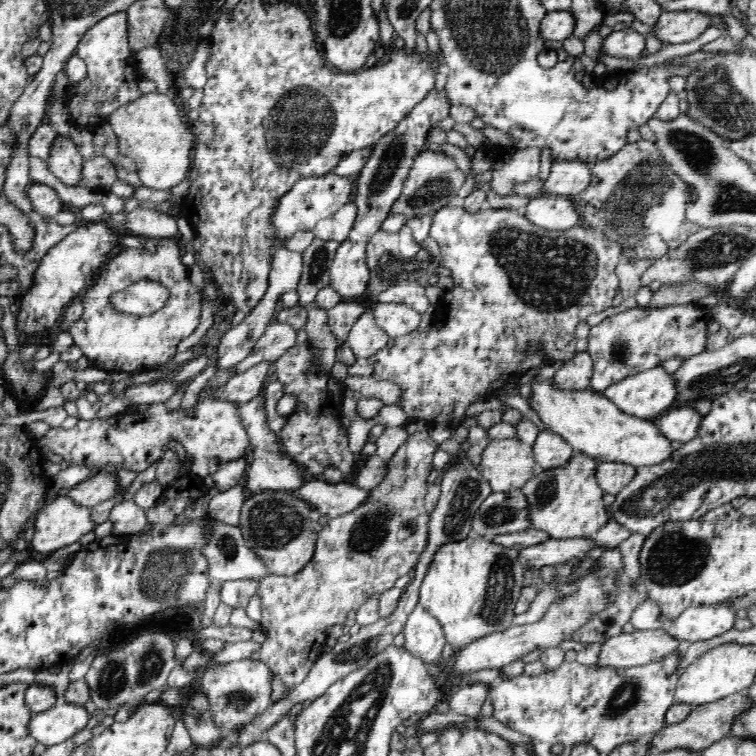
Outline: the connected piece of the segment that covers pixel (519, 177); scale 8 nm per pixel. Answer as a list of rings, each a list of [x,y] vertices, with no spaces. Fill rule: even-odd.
[[[540,148],[516,151],[512,160],[498,170],[491,171],[490,188],[498,195],[510,195],[513,187],[534,180],[540,172]]]

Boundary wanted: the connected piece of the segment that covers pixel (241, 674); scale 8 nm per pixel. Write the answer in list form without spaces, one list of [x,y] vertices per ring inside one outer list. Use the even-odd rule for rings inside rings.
[[[242,660],[226,664],[212,664],[200,673],[200,693],[207,696],[214,723],[224,734],[250,723],[272,704],[273,674],[262,661]]]

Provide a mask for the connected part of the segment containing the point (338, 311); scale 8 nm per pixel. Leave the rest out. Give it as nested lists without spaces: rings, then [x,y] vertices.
[[[342,301],[327,310],[327,320],[330,330],[335,334],[337,346],[347,342],[347,338],[354,322],[366,312],[361,303]]]

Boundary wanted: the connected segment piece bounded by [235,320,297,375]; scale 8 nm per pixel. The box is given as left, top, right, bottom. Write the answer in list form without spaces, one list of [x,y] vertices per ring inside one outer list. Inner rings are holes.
[[[277,320],[271,322],[248,357],[237,364],[235,375],[246,372],[260,362],[272,364],[276,362],[280,356],[296,344],[296,334],[297,330],[288,323],[278,322]]]

